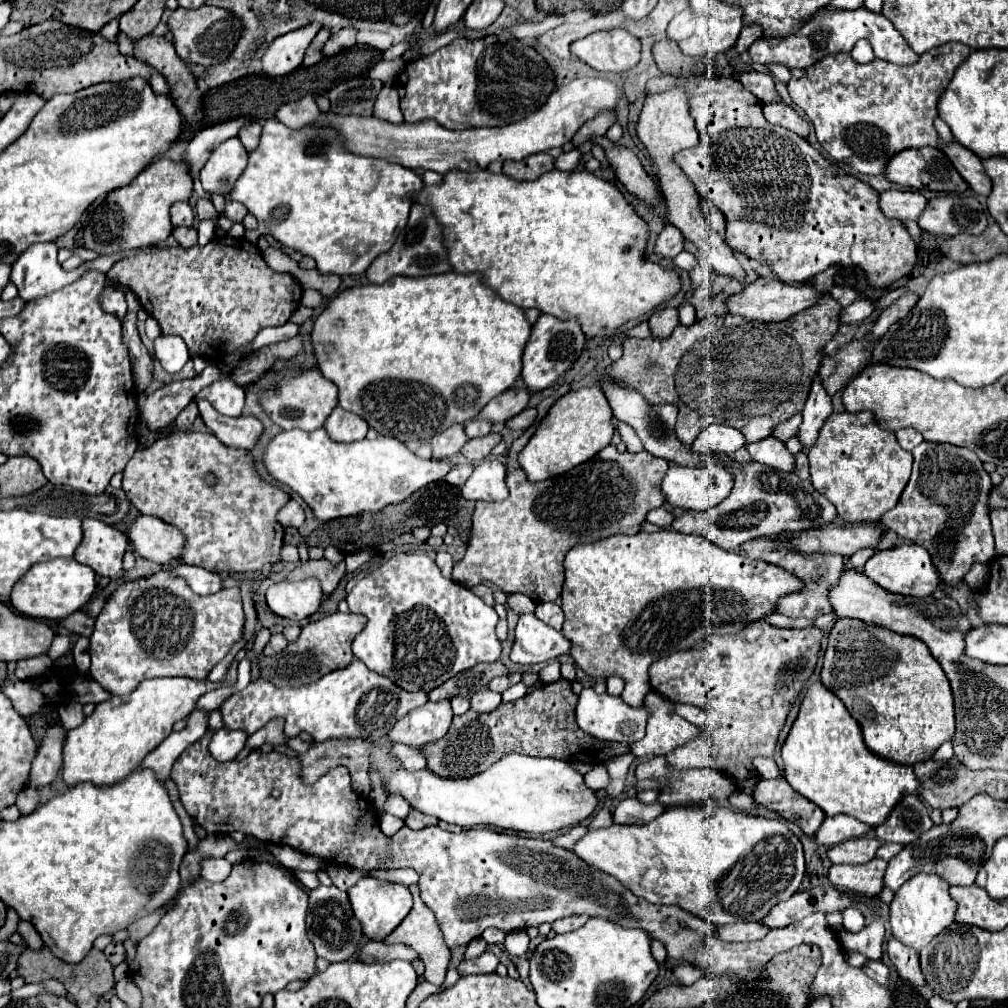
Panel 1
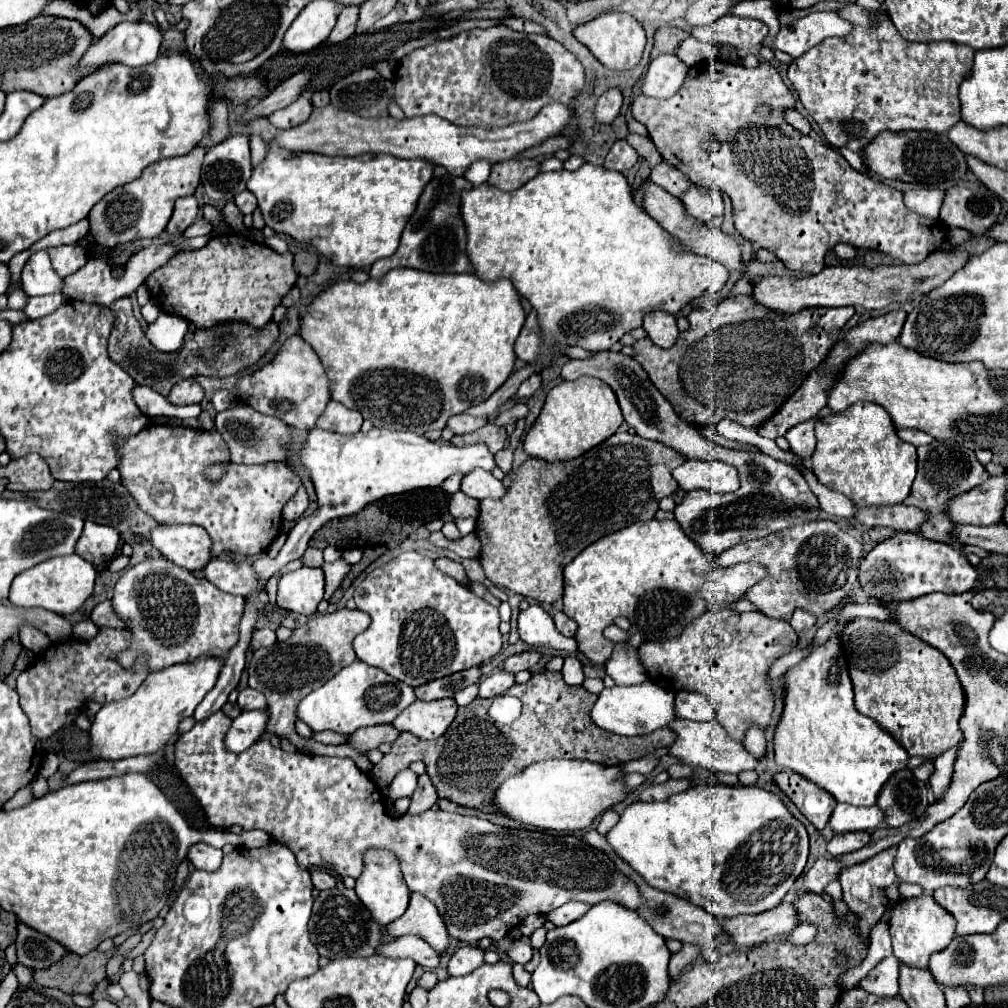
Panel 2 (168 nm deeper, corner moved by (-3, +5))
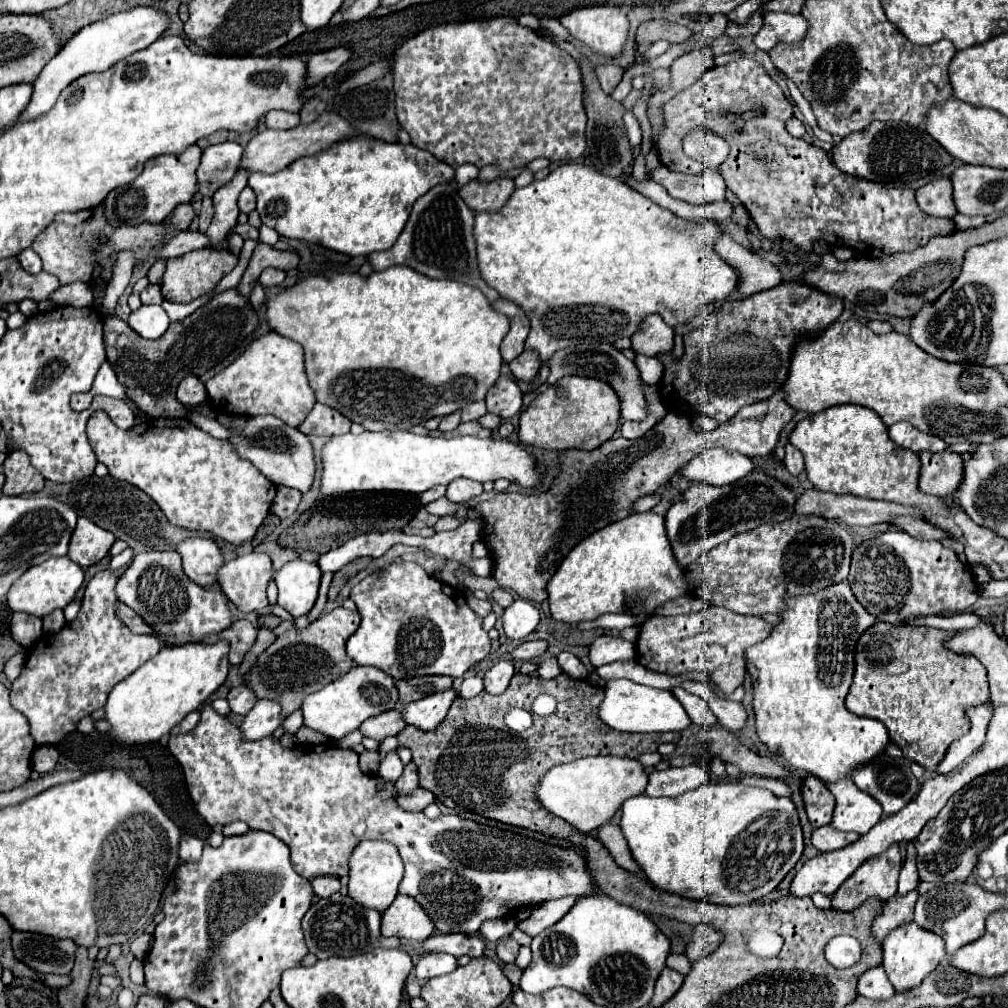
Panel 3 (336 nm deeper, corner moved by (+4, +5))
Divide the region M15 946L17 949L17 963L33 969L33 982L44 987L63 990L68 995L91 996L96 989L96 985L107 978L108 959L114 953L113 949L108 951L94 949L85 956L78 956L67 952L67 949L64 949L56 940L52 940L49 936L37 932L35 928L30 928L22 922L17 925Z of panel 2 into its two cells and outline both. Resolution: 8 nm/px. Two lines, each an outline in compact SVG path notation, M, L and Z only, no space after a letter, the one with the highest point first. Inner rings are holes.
M22 922L17 925L15 946L17 963L30 969L49 968L67 953L67 949L64 949L56 940Z
M94 949L85 956L67 952L51 967L33 969L33 982L44 987L63 990L68 995L91 996L96 985L107 978L107 963L113 953L113 949L108 951Z

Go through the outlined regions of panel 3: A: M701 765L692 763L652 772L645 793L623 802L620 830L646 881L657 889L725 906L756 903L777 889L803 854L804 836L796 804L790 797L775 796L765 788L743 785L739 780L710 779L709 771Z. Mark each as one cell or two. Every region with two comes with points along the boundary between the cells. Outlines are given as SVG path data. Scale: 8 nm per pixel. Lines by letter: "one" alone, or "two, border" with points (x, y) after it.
A: two, border (710, 779), (673, 796), (649, 796), (644, 794)

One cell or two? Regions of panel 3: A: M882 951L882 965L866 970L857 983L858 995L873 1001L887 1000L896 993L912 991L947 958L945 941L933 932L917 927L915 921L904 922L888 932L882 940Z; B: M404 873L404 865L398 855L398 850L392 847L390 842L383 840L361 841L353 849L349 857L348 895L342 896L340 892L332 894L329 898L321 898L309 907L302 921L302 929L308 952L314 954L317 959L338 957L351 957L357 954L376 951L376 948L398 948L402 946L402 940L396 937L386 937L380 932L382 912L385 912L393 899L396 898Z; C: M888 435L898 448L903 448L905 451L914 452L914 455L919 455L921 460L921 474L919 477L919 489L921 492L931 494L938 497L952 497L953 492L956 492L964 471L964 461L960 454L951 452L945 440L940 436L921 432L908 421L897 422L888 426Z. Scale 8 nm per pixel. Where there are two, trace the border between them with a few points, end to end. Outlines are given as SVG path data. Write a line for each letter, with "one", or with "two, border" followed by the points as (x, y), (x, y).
A: two, border (882, 965), (881, 967), (886, 978), (896, 992)
B: two, border (347, 895), (363, 906), (376, 909), (381, 913)
C: two, border (947, 449), (943, 451), (922, 451), (919, 455)

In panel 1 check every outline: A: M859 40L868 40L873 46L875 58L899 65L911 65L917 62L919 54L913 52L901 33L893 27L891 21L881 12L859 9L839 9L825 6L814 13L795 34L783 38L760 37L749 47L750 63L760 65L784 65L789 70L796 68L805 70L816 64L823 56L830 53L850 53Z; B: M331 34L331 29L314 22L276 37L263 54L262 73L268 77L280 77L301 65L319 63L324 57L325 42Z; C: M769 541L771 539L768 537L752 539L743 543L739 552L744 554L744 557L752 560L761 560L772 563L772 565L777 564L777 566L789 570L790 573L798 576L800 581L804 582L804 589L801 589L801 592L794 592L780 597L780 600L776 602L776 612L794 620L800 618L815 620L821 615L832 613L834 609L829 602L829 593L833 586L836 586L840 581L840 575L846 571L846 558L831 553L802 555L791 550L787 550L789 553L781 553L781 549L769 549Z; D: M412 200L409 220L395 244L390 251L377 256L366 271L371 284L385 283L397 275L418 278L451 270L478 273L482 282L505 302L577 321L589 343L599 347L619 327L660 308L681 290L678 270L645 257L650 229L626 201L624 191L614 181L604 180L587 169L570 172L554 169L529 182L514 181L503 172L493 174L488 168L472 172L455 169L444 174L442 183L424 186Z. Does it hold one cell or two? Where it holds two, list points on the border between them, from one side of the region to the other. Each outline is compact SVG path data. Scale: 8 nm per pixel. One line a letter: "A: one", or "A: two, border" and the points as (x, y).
A: one
B: two, border (322, 27), (306, 48), (301, 61), (302, 64)
C: one
D: two, border (413, 201), (427, 203), (432, 209), (442, 227), (443, 242), (452, 269)

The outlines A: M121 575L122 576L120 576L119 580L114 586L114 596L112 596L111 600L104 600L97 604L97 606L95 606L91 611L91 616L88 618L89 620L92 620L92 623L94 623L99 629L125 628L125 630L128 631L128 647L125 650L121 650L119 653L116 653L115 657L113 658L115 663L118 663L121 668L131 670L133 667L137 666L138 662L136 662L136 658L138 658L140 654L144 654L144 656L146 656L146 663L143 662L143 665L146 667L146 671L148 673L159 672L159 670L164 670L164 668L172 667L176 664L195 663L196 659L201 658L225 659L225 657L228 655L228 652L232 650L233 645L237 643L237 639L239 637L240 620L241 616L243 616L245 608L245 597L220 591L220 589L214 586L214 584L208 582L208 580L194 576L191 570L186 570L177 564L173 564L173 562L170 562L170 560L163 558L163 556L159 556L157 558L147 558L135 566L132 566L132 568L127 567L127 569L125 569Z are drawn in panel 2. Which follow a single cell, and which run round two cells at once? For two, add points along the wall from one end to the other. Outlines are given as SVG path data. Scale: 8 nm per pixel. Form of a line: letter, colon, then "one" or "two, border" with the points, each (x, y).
A: two, border (111, 600), (111, 608), (124, 627)

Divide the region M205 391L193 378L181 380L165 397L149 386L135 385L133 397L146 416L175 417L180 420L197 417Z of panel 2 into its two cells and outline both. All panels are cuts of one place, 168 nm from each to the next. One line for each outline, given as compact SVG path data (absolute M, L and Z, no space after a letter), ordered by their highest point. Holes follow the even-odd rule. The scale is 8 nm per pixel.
M189 378L172 385L170 393L165 397L169 404L175 406L199 405L204 398L204 393L205 391L200 384L193 378Z
M135 385L133 397L146 416L150 417L175 417L180 420L197 417L200 413L199 405L189 404L175 406L169 404L166 397L156 392L149 386Z

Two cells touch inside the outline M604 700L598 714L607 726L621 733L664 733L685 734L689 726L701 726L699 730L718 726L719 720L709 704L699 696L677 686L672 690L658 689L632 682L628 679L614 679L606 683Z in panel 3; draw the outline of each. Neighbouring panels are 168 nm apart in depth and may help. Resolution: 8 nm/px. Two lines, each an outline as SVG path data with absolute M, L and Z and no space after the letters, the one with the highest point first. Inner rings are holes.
M614 679L606 683L604 700L599 705L598 714L607 726L621 733L664 733L685 734L693 723L681 707L671 690L658 689L632 682L628 679Z
M681 686L672 688L671 693L679 700L681 707L689 715L689 719L695 728L696 726L701 726L697 729L704 730L718 726L719 720L717 716L709 708L709 704L702 700L702 698L684 690Z

